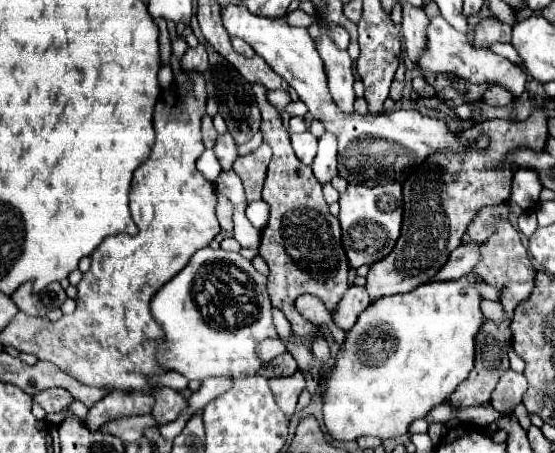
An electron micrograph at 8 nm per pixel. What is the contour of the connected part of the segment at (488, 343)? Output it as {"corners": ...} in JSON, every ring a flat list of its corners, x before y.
{"corners":[[484,323,482,333,476,339,476,365,470,371,468,379,464,379,456,391,452,393,450,401,458,407,468,407,468,405,482,405,486,401,490,401,490,393,494,391,500,375,510,367,508,365,508,353,506,353,506,343,510,341,512,333,510,333,510,323,504,323,504,327,496,327,494,323]]}

